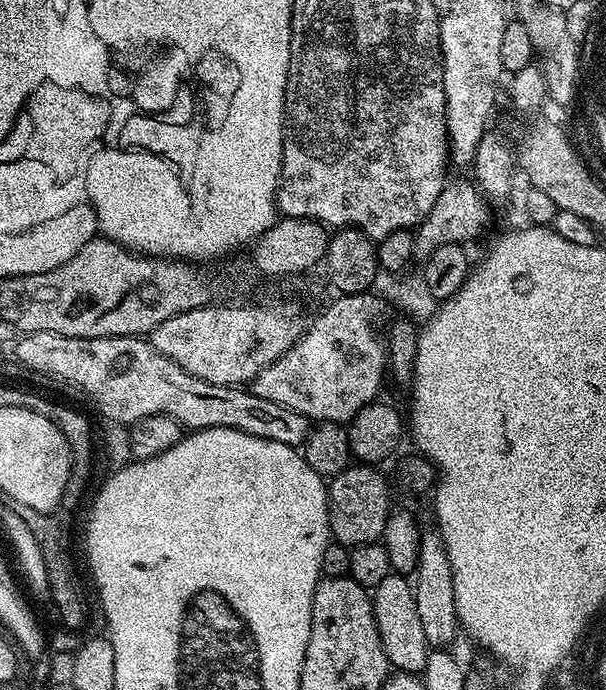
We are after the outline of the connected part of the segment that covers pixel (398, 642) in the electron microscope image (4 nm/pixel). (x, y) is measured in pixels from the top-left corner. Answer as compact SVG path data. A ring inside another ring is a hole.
M389 574L386 578L382 578L382 582L378 582L376 588L371 589L370 595L372 598L374 622L378 626L378 638L382 642L389 665L401 672L423 673L430 645L426 638L426 630L422 630L422 621L418 619L418 606L416 605L413 581L407 575Z

